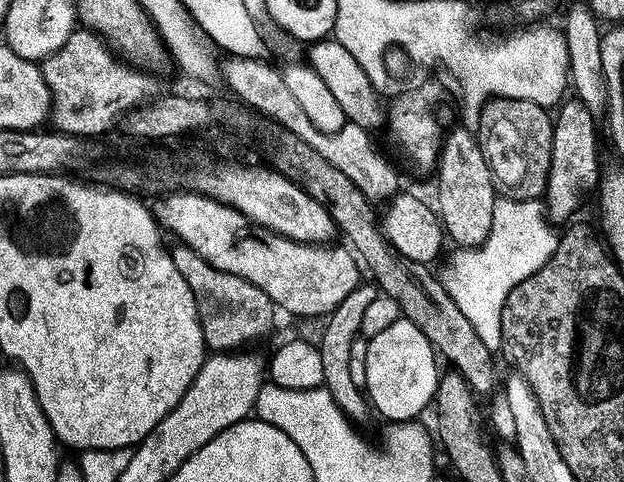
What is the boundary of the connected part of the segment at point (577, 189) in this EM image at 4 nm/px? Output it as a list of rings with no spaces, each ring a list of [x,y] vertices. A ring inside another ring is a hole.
[[[576,98],[562,103],[554,119],[553,164],[550,166],[550,180],[545,195],[545,213],[552,223],[567,224],[579,210],[583,192],[598,187],[599,174],[599,126],[600,123]]]

